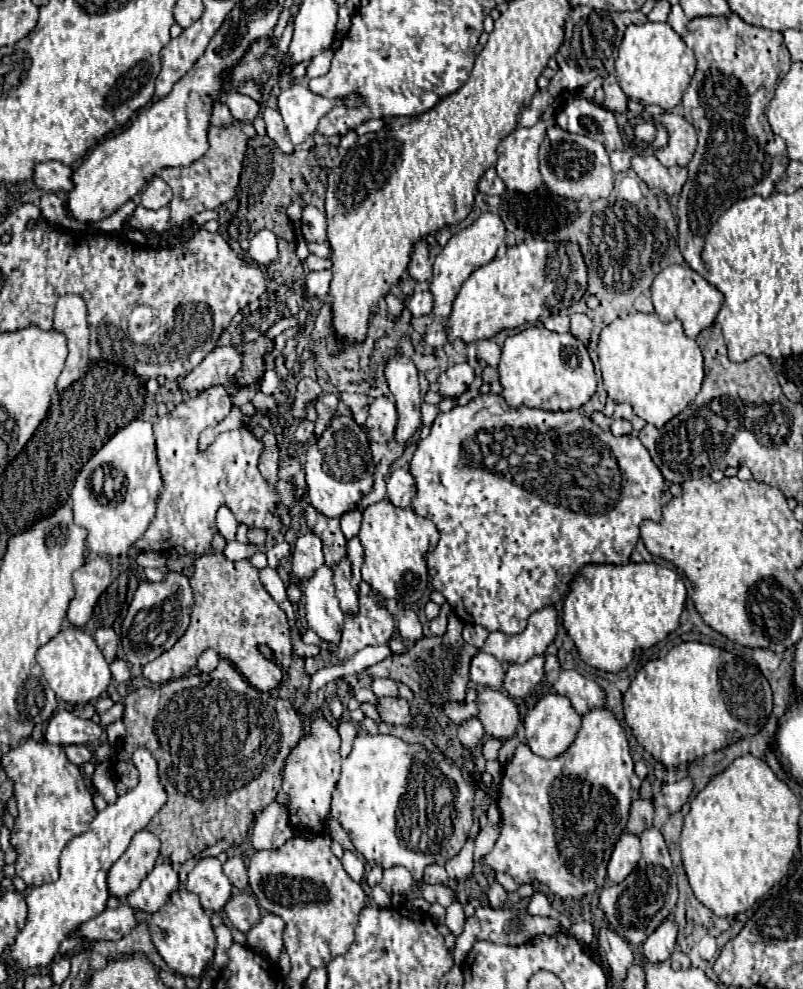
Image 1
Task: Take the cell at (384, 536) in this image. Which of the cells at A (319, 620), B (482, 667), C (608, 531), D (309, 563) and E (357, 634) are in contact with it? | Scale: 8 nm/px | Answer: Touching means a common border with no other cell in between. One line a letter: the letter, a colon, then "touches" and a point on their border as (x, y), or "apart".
A: apart
B: apart
C: touches (435, 541)
D: apart
E: touches (379, 595)

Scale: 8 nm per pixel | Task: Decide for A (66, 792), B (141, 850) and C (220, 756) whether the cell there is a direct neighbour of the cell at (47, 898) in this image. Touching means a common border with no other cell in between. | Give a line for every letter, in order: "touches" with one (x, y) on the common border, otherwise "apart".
A: touches (61, 852)
B: touches (119, 857)
C: touches (158, 776)

